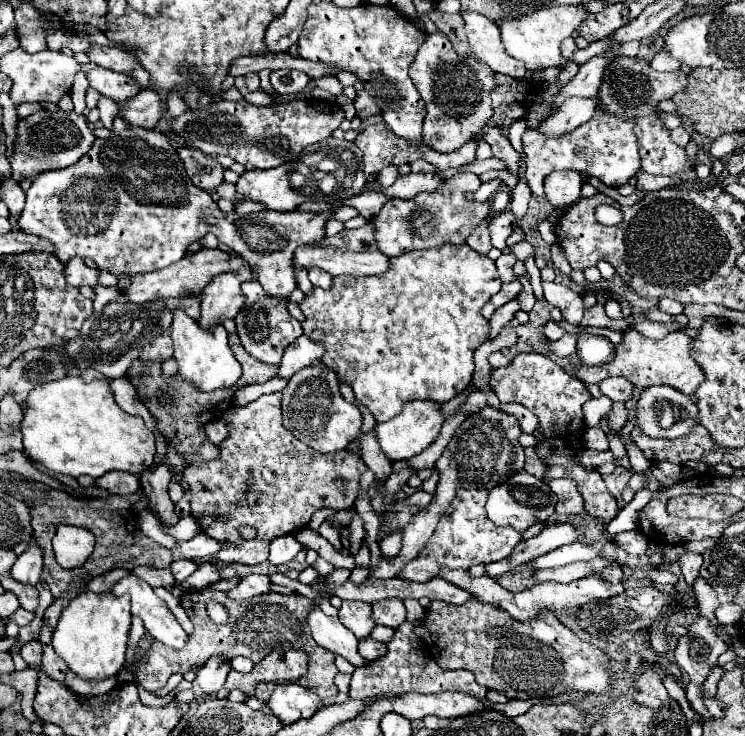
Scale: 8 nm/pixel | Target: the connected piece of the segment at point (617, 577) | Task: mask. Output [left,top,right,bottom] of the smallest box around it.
[596,565,622,583]

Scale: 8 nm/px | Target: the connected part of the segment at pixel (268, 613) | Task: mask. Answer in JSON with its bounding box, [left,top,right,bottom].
[136,591,338,699]

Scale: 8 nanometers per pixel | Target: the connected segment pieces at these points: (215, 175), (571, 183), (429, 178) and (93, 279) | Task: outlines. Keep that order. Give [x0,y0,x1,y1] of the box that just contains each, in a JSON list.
[[178,147,224,191],[544,171,582,209],[362,171,444,199],[64,257,98,287]]

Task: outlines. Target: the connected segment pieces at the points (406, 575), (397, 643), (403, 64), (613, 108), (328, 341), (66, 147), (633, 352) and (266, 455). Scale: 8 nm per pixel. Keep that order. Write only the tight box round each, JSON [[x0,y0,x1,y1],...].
[[400,489,522,583],[350,621,486,701],[298,1,426,145],[598,57,688,175],[300,245,500,423],[10,111,96,181],[576,329,704,395],[184,393,366,565]]

